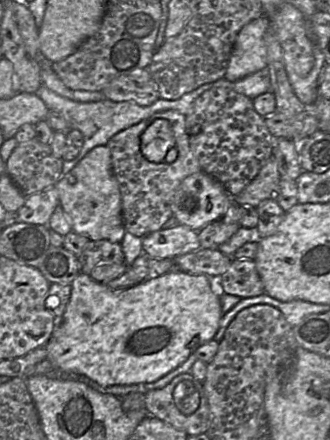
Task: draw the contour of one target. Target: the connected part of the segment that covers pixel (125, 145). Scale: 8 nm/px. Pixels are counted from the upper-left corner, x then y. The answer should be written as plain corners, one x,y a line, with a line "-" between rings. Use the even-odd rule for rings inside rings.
176,110
157,112
150,118
116,133
106,145
111,151
113,174
120,188
122,218
126,232
143,238
162,229
164,223
173,216
172,198
181,182
186,177
202,170
189,143
189,136
186,131
186,116
-
156,119
166,119
172,126
178,156
171,163
164,161
153,163
148,161
141,153
141,135

